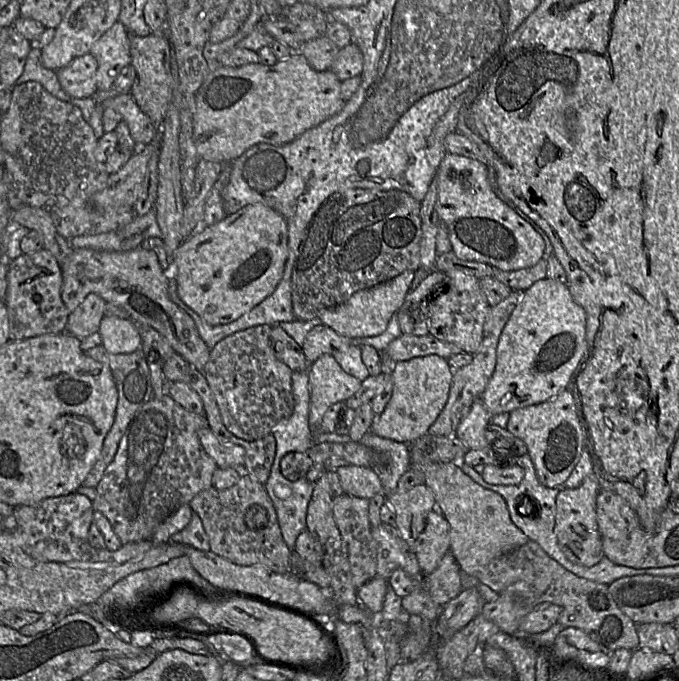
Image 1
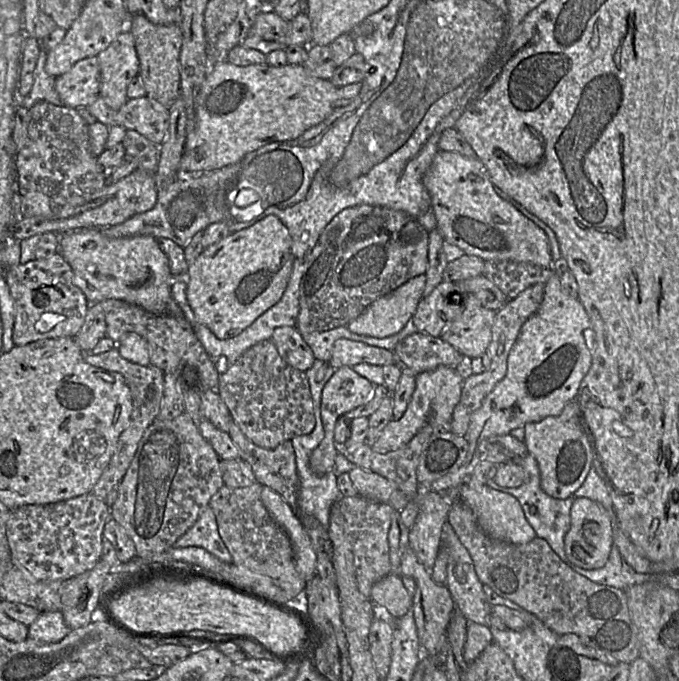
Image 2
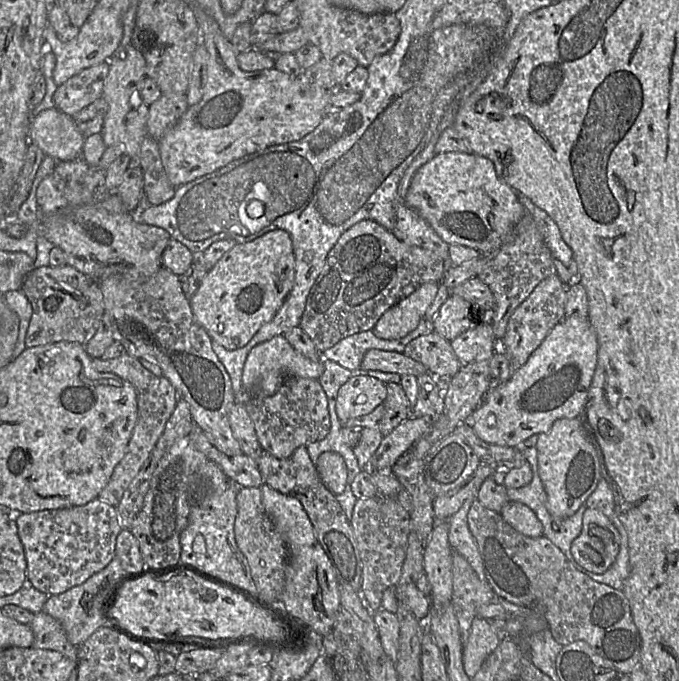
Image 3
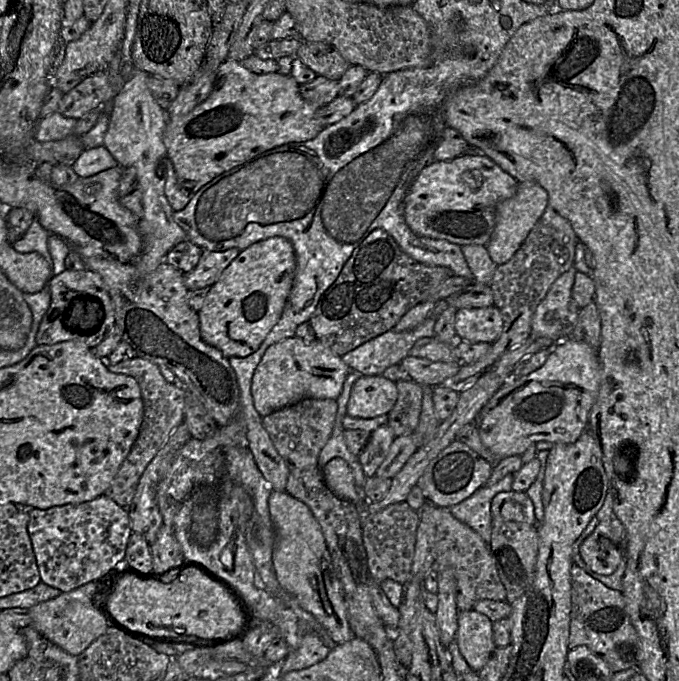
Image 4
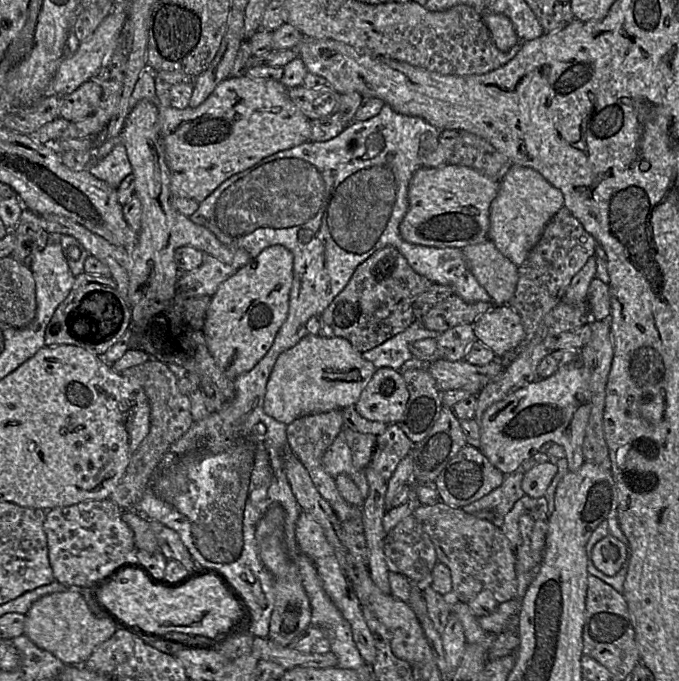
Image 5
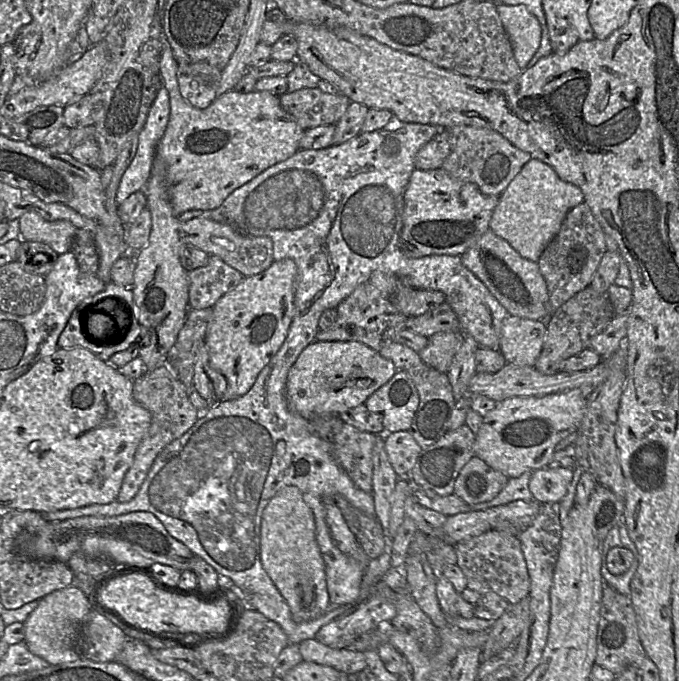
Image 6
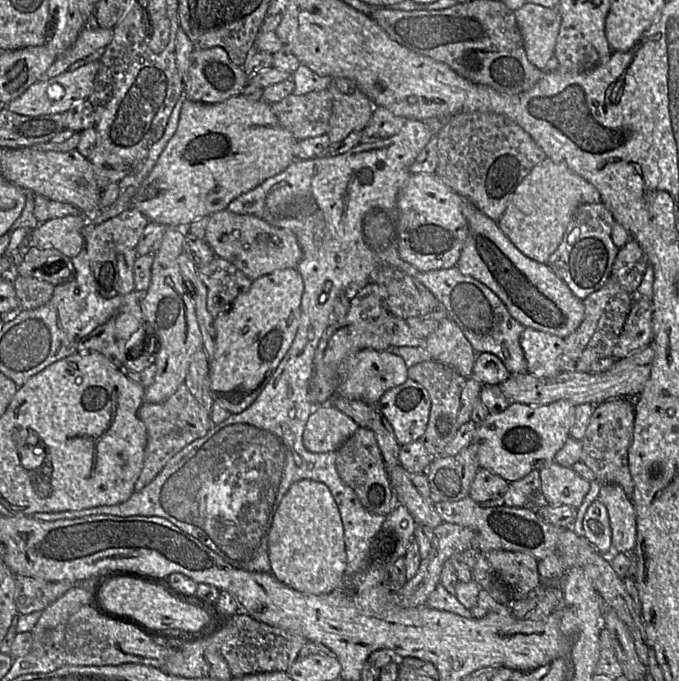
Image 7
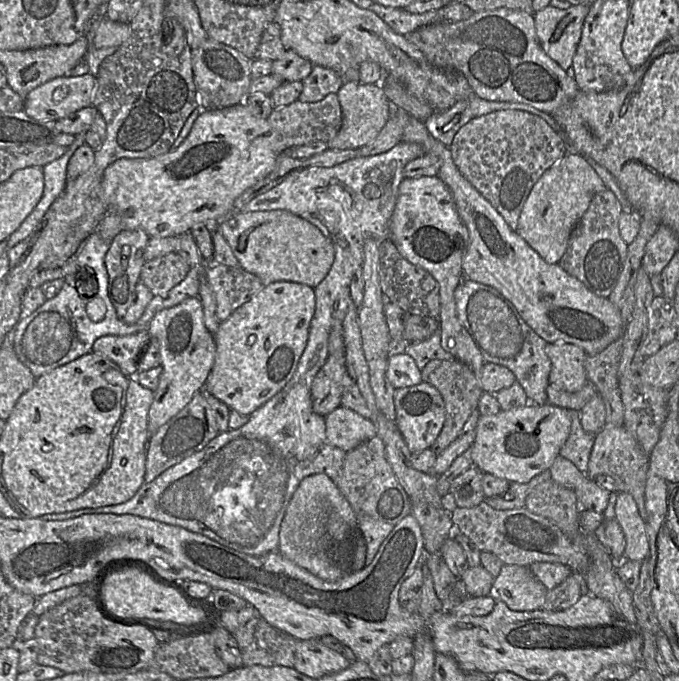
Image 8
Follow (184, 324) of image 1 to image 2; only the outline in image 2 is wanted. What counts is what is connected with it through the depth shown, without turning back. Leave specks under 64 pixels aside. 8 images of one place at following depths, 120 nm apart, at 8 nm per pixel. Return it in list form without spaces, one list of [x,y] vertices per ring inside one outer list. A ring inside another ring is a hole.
[[[85,228],[57,234],[59,252],[71,266],[74,283],[85,294],[89,304],[118,299],[155,315],[184,317],[184,313],[171,295],[173,276],[170,273],[168,258],[161,250],[158,240],[152,236],[111,238],[105,236],[101,229],[103,228]]]

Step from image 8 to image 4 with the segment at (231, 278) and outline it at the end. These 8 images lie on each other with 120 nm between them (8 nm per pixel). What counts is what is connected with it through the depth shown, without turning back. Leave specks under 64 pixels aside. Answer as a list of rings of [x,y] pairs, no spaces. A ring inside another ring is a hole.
[[[235,248],[220,252],[204,252],[197,266],[184,274],[186,288],[188,290],[210,288],[239,252]]]

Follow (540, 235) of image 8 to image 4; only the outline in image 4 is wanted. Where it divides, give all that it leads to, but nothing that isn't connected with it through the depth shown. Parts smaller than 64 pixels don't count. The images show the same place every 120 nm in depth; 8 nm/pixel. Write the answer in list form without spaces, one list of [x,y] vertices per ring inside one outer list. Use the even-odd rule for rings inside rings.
[[[536,182],[517,183],[516,193],[497,205],[496,225],[490,241],[486,244],[487,251],[496,265],[506,263],[515,254],[547,207],[548,194]]]

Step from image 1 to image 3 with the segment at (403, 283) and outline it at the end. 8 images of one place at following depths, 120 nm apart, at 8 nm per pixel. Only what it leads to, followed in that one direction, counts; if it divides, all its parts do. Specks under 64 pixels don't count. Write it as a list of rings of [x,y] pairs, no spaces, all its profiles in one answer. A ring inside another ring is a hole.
[[[425,283],[388,309],[374,326],[374,335],[384,340],[397,340],[415,330],[431,306],[438,292],[438,285]]]

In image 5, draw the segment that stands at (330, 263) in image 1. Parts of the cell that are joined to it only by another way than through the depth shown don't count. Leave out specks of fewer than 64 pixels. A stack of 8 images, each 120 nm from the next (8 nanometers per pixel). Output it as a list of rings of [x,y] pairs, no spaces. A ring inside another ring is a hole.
[[[386,246],[354,271],[345,288],[320,314],[320,336],[346,339],[359,352],[369,351],[406,330],[415,320],[413,304],[433,283],[416,273],[393,246]]]

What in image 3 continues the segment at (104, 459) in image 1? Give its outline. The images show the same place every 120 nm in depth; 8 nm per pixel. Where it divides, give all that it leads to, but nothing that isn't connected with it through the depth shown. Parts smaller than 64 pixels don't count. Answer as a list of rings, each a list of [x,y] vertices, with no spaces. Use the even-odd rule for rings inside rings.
[[[128,354],[109,360],[92,359],[92,366],[99,372],[113,373],[123,380],[130,382],[137,392],[138,421],[134,427],[126,453],[115,467],[108,484],[97,497],[101,501],[117,507],[133,479],[150,458],[179,399],[182,399],[182,397],[179,396],[177,390],[168,379],[151,373],[138,359]]]

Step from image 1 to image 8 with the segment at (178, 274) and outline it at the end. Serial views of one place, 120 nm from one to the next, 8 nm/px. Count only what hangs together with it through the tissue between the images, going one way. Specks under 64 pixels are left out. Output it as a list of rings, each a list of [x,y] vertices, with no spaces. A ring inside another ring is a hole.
[[[277,281],[263,286],[248,302],[218,325],[213,335],[215,355],[205,390],[230,410],[250,415],[292,378],[305,349],[315,312],[314,289]]]

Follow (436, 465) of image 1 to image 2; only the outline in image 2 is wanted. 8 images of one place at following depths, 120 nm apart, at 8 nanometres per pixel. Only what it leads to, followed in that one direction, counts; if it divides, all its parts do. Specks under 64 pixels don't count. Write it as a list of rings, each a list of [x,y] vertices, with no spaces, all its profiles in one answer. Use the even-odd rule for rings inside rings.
[[[464,483],[458,488],[458,499],[472,509],[479,527],[493,539],[513,544],[527,544],[537,537],[526,519],[521,504],[508,493],[494,490],[487,485]]]

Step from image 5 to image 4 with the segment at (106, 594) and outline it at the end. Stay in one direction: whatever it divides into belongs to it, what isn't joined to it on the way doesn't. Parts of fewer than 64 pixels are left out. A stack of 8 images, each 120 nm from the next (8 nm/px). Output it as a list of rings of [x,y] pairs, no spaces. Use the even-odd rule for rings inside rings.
[[[194,568],[184,570],[171,583],[122,575],[112,585],[107,608],[128,629],[162,638],[195,636],[216,641],[243,627],[242,613],[232,596],[210,574]]]

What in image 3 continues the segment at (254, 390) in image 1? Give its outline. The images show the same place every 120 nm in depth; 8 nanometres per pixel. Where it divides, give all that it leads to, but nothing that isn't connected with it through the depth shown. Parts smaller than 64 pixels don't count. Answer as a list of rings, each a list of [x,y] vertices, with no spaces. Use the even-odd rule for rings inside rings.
[[[287,378],[274,395],[252,396],[244,406],[264,451],[279,459],[289,457],[298,447],[324,439],[330,430],[327,396],[315,379]]]

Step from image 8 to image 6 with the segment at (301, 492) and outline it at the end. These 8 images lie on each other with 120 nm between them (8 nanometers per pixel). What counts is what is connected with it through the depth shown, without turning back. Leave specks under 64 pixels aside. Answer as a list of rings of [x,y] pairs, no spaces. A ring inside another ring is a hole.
[[[296,486],[282,489],[263,511],[260,560],[265,572],[288,604],[295,622],[312,620],[331,609],[325,563],[316,541],[314,514]]]

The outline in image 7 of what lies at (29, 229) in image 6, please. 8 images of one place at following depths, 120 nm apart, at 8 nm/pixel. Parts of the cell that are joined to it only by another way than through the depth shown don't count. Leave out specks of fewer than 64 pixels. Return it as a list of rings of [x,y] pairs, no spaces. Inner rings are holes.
[[[80,214],[39,223],[27,235],[27,246],[55,249],[66,257],[73,258],[84,248],[82,230],[86,222],[86,217]]]

